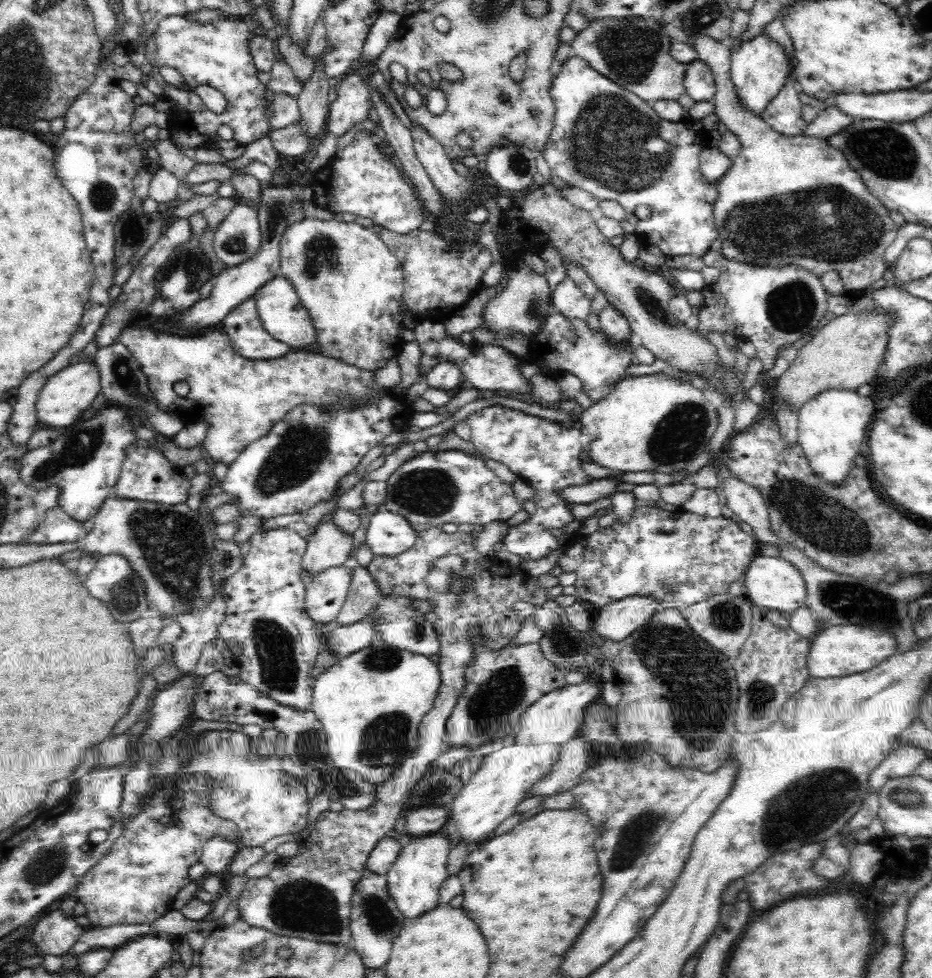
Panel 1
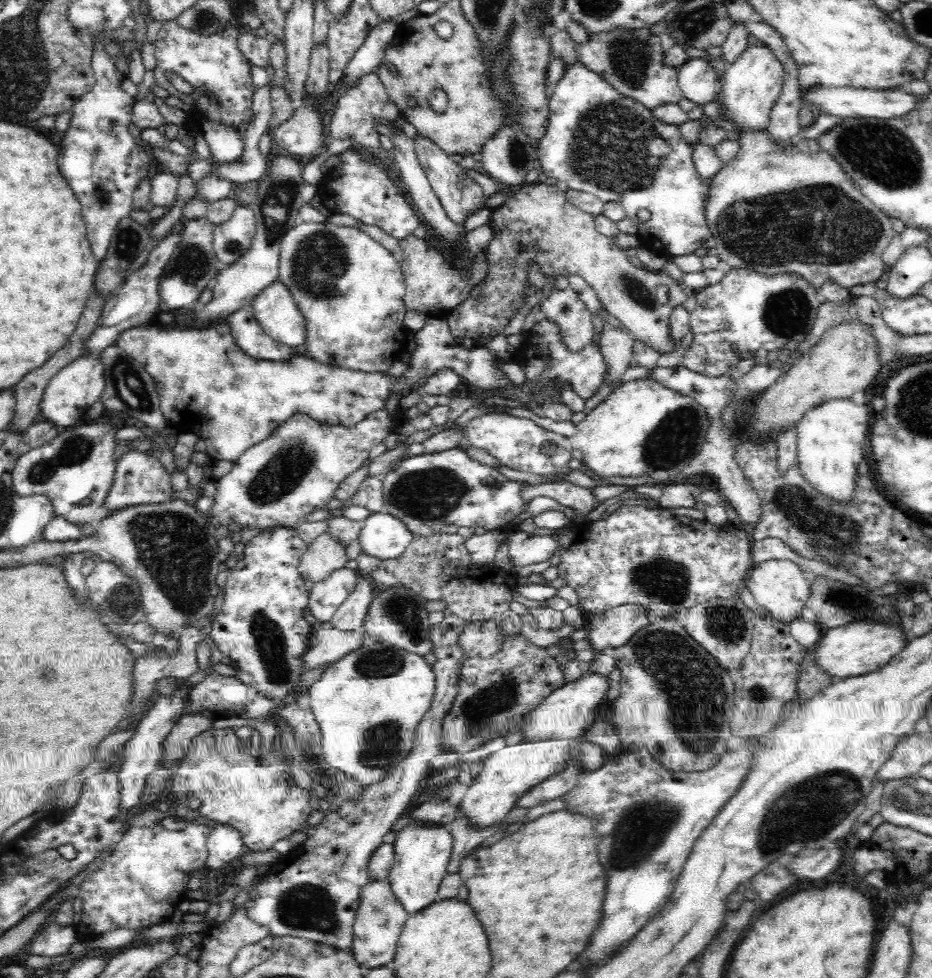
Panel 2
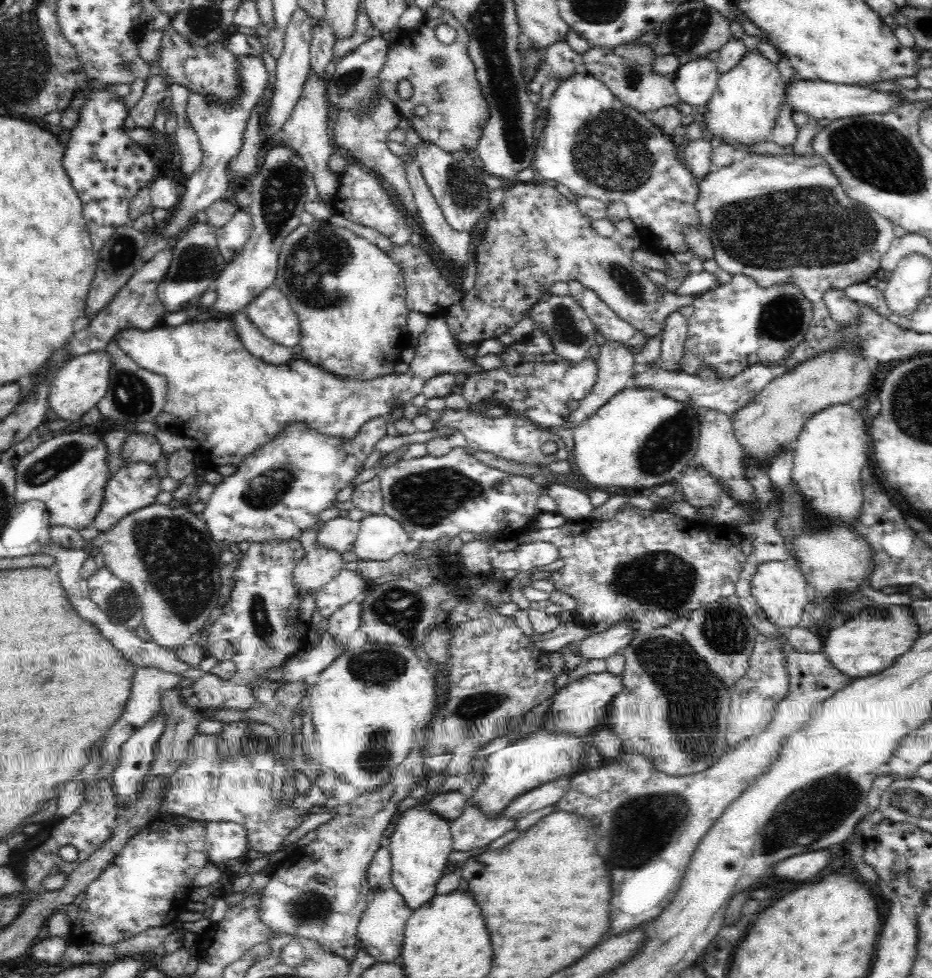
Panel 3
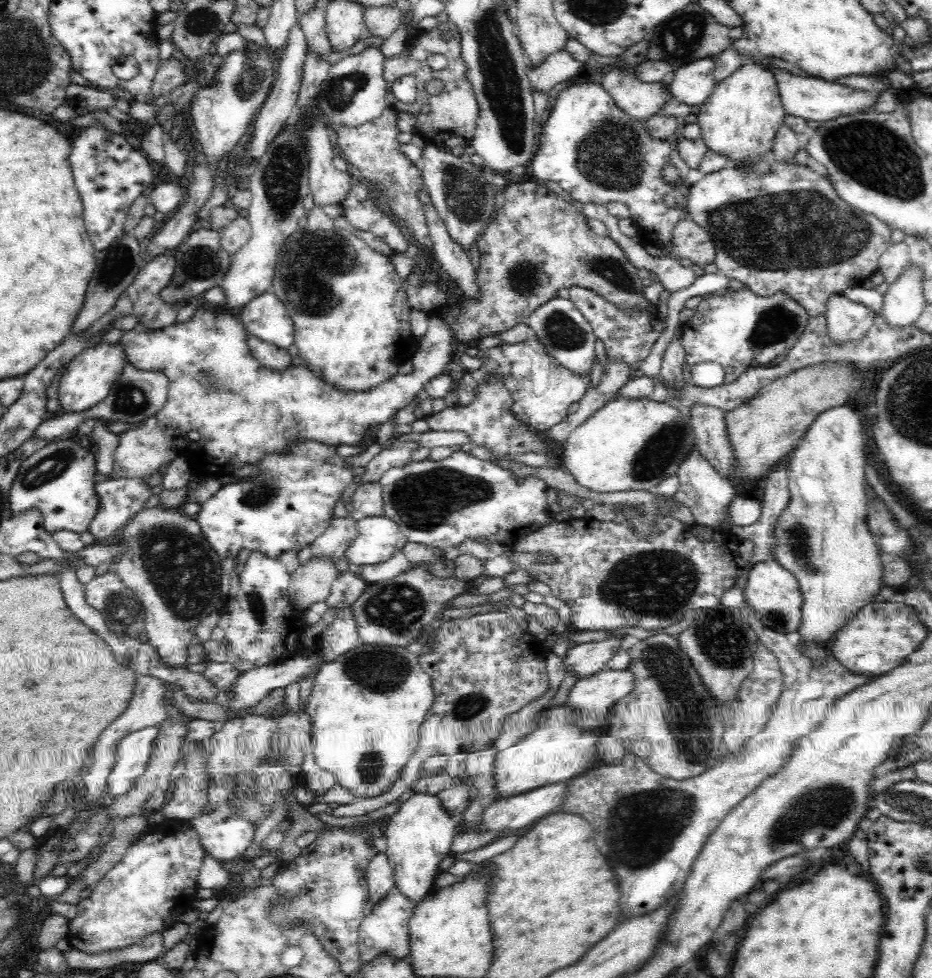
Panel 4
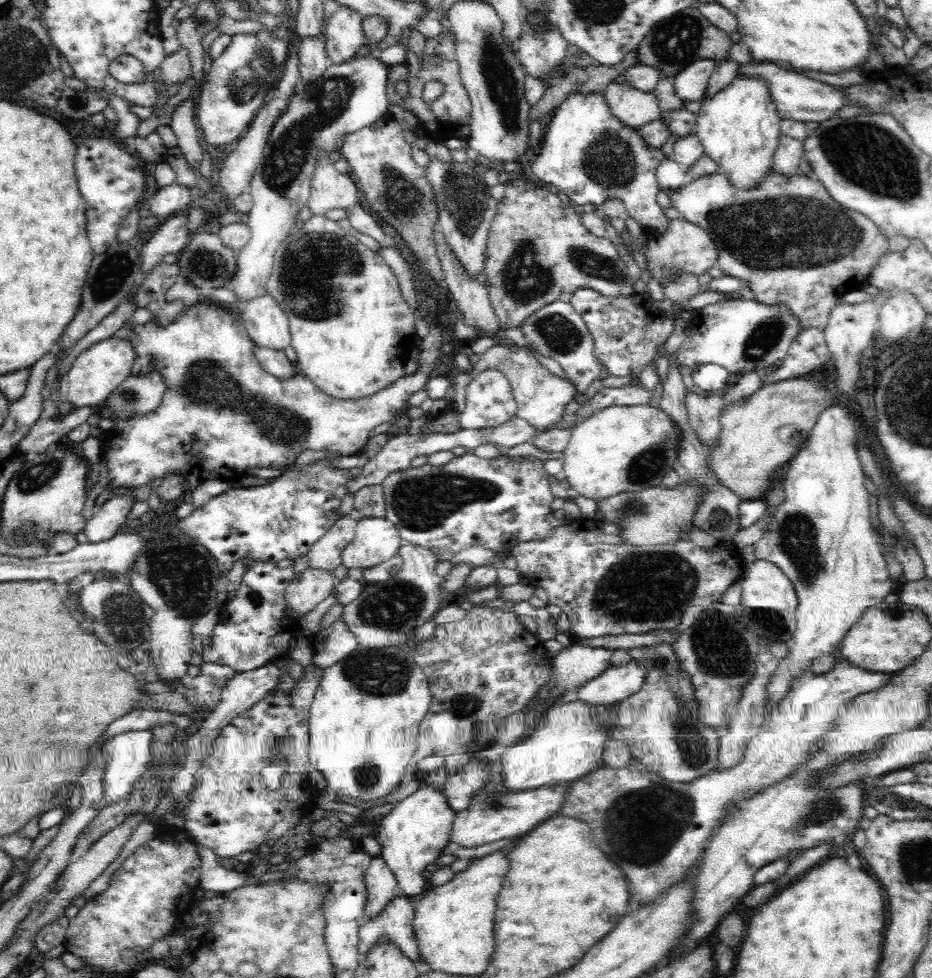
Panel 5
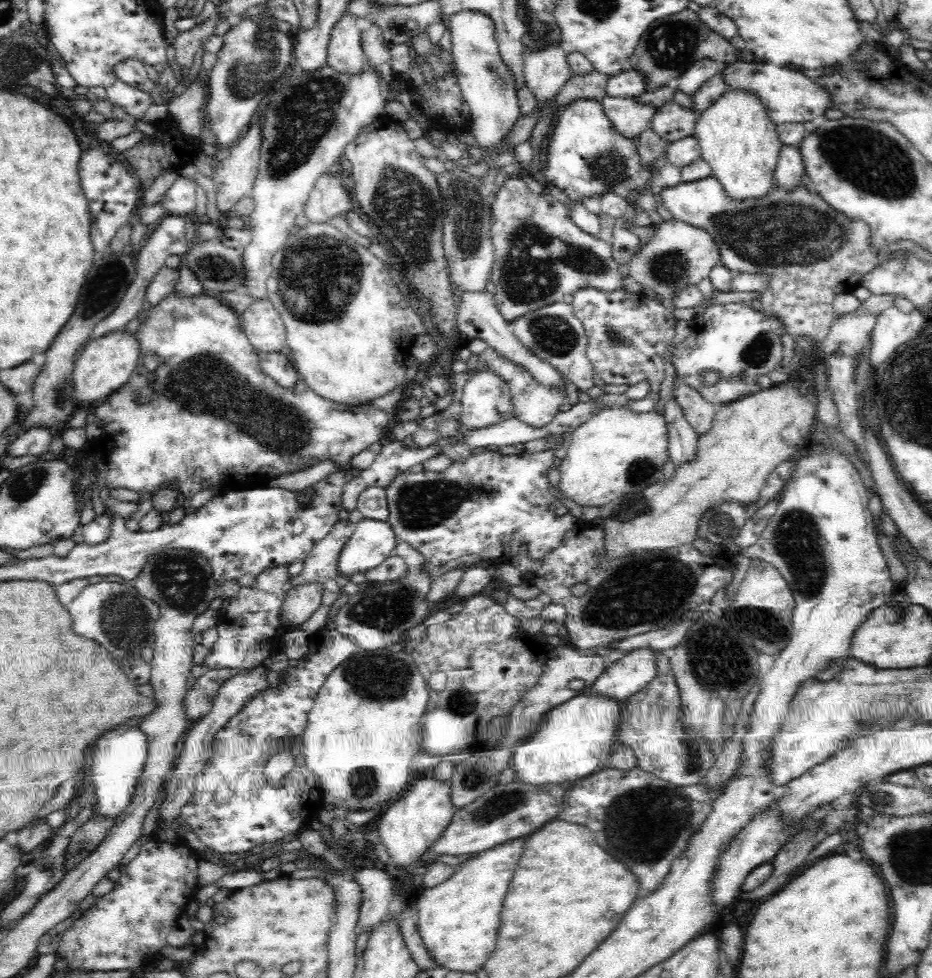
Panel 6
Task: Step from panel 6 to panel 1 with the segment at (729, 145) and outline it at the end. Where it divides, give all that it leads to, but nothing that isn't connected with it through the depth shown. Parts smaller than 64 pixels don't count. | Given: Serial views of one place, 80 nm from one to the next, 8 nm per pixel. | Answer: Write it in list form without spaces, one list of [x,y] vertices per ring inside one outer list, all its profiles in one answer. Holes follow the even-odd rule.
[[[763,34],[744,41],[741,48],[731,56],[730,78],[739,101],[755,116],[760,116],[770,102],[784,88],[790,72],[789,59],[778,43]]]

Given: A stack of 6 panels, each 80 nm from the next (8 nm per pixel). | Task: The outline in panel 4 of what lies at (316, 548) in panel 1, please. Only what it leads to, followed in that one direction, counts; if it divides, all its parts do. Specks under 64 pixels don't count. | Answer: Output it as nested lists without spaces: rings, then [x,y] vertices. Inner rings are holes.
[[[312,558],[291,574],[288,596],[300,611],[314,602],[324,602],[339,572],[331,558]]]

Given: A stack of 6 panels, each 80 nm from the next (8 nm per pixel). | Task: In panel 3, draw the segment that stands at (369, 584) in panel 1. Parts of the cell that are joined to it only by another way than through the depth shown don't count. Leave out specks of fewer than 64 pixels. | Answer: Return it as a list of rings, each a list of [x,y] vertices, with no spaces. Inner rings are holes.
[[[352,600],[342,606],[329,616],[327,633],[334,642],[346,647],[356,630],[359,629],[361,621],[359,600]]]

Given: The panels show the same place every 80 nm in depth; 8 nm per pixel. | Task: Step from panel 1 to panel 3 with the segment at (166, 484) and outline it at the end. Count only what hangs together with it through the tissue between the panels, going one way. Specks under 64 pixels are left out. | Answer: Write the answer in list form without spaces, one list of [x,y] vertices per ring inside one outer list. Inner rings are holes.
[[[136,462],[136,464],[118,469],[104,486],[103,501],[94,523],[98,532],[106,532],[106,530],[114,528],[114,525],[127,516],[126,514],[154,503],[157,494],[160,492],[161,480],[162,478],[156,474],[153,464]]]

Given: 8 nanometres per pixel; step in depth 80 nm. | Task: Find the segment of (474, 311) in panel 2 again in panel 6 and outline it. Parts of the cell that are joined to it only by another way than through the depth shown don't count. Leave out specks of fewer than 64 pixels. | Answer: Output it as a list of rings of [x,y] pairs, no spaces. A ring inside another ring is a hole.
[[[516,175],[506,176],[506,181],[501,184],[500,188],[498,188],[498,192],[496,192],[493,197],[491,205],[491,244],[494,248],[494,263],[489,276],[494,285],[496,285],[497,292],[493,296],[495,304],[497,305],[500,315],[509,323],[509,325],[511,322],[514,322],[514,320],[518,320],[520,316],[524,316],[524,314],[528,314],[528,312],[539,310],[550,304],[555,304],[557,301],[562,301],[564,296],[574,294],[576,290],[582,288],[596,288],[597,290],[606,293],[614,292],[616,290],[624,290],[624,268],[614,261],[612,246],[606,241],[598,240],[588,233],[582,232],[580,228],[572,222],[572,219],[569,217],[569,210],[565,205],[558,202],[552,195],[548,194],[548,192],[544,191],[541,195],[538,195],[532,192],[522,177]]]

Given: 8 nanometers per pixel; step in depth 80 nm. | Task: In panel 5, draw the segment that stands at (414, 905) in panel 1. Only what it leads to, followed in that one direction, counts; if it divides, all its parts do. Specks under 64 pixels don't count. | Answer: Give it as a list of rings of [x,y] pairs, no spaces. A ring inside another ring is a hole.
[[[422,784],[414,794],[410,794],[407,798],[401,799],[400,802],[383,811],[376,839],[381,844],[381,858],[386,862],[388,869],[395,874],[398,890],[401,894],[410,898],[424,893],[430,888],[427,882],[429,873],[424,870],[438,859],[442,854],[442,848],[448,846],[454,819],[455,812],[448,805],[443,790],[439,791],[430,784],[428,786]]]

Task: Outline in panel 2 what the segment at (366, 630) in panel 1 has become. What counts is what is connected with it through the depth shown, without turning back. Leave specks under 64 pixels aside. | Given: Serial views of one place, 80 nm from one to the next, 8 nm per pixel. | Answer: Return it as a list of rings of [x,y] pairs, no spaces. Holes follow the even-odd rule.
[[[334,627],[314,630],[309,636],[309,649],[303,654],[303,670],[331,665],[363,642],[356,630],[336,630]]]

